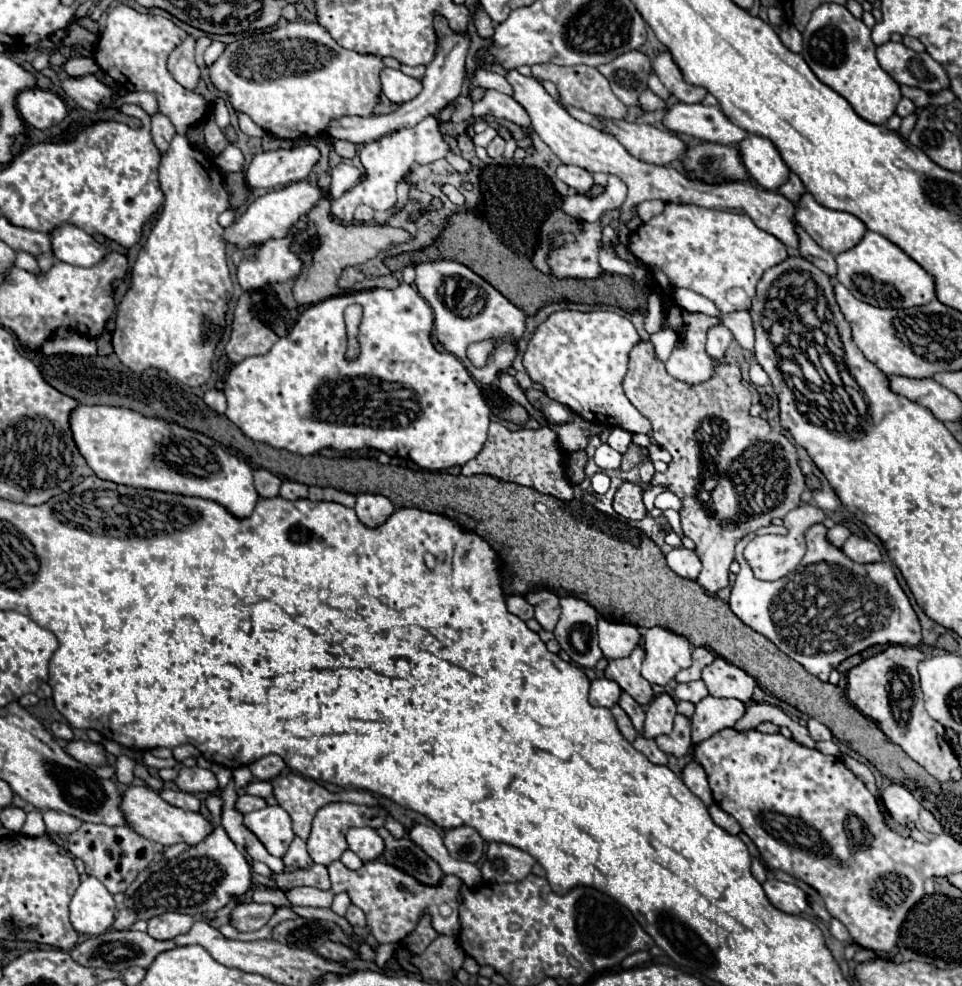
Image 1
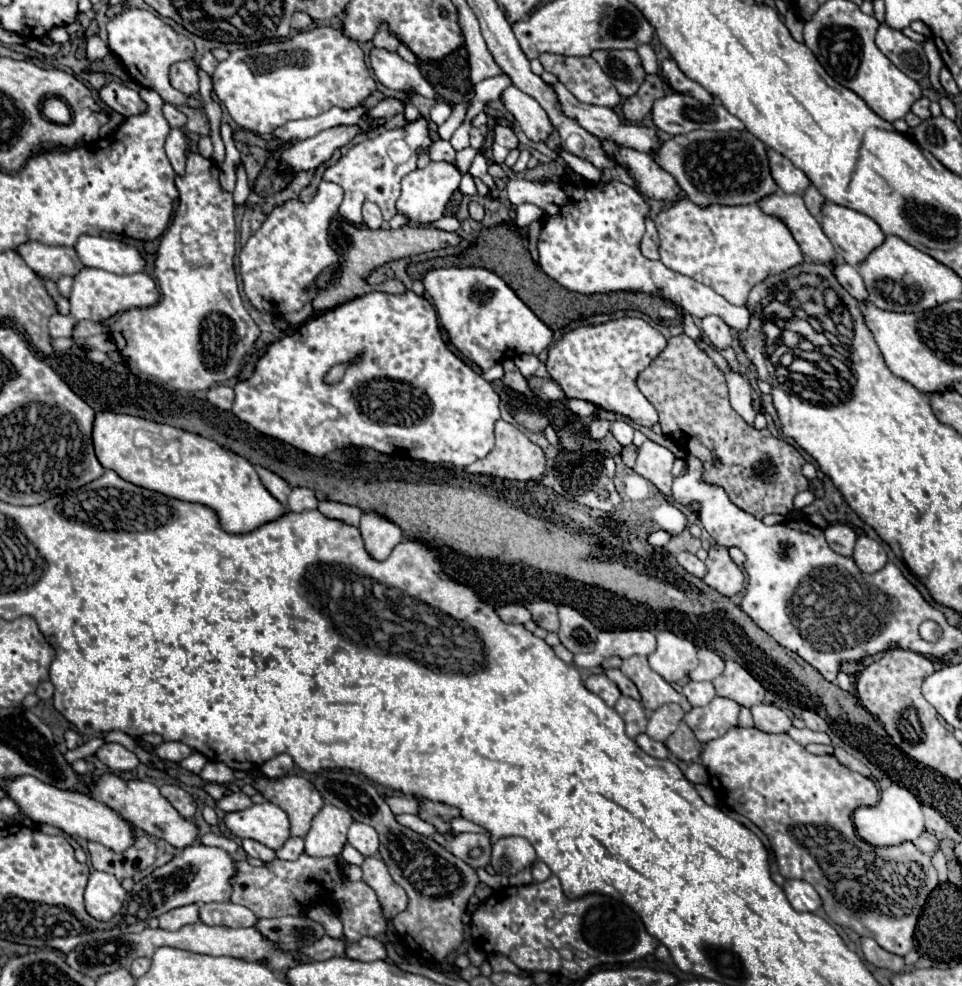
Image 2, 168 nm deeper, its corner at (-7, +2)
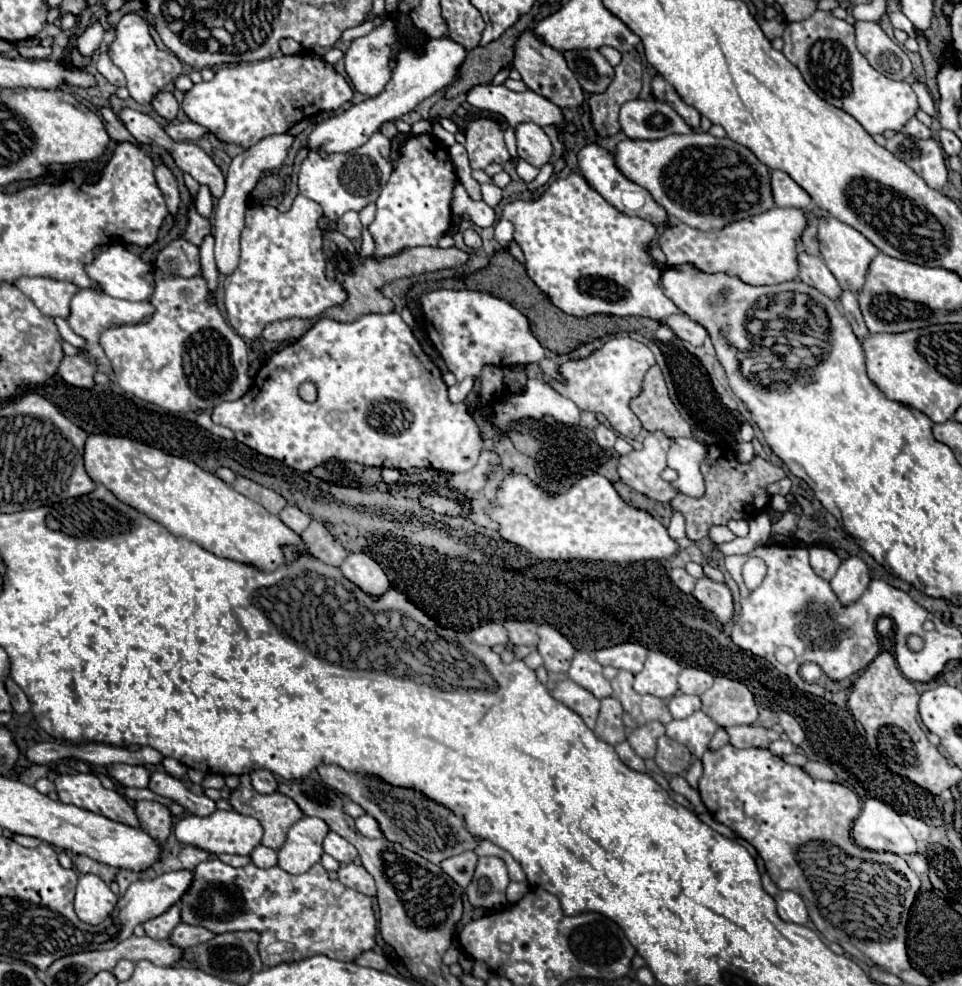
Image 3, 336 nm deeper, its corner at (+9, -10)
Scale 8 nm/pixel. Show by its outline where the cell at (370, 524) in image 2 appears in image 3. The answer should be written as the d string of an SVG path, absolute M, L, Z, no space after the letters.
M362 552L348 554L348 558L340 566L340 572L348 580L352 580L352 584L356 584L362 592L368 592L368 596L372 598L384 596L384 592L388 592L390 588L390 582L382 568L368 554Z

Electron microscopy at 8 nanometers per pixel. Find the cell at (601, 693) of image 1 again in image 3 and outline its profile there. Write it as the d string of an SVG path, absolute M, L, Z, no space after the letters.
M560 680L560 682L556 682L552 696L558 702L562 702L564 706L568 706L570 710L574 710L588 728L594 728L598 710L600 710L600 700L596 696L592 696L592 692L580 688L572 680Z

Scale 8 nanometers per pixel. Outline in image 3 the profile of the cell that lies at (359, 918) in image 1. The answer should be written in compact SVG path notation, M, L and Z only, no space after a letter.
M218 858L200 862L194 880L180 898L182 922L204 926L214 934L254 930L260 934L258 952L264 966L302 960L314 954L354 962L376 944L376 916L372 898L356 892L340 880L330 880L322 864L314 864L304 874L288 874L280 866L262 870L254 864L232 868Z

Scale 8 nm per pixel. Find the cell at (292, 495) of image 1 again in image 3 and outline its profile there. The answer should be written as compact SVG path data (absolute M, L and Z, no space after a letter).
M286 506L282 512L280 512L280 520L288 526L288 528L292 528L296 534L302 534L306 528L308 528L308 524L310 524L310 516L308 514L304 514L298 506Z

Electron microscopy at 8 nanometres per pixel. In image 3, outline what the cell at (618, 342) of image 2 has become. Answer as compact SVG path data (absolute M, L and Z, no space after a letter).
M612 338L586 360L570 360L562 364L560 372L566 382L552 384L552 386L562 396L576 402L578 408L604 414L616 432L632 440L638 436L642 426L628 404L632 398L640 396L644 374L652 364L654 364L654 354L642 342L636 342L632 338Z

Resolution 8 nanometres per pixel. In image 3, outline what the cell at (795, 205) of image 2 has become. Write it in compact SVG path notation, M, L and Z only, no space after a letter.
M802 242L798 244L798 262L800 262L800 280L804 284L816 288L818 292L824 292L824 296L828 296L834 302L840 300L842 288L836 282L834 274L826 268L826 264L820 258L806 254Z

